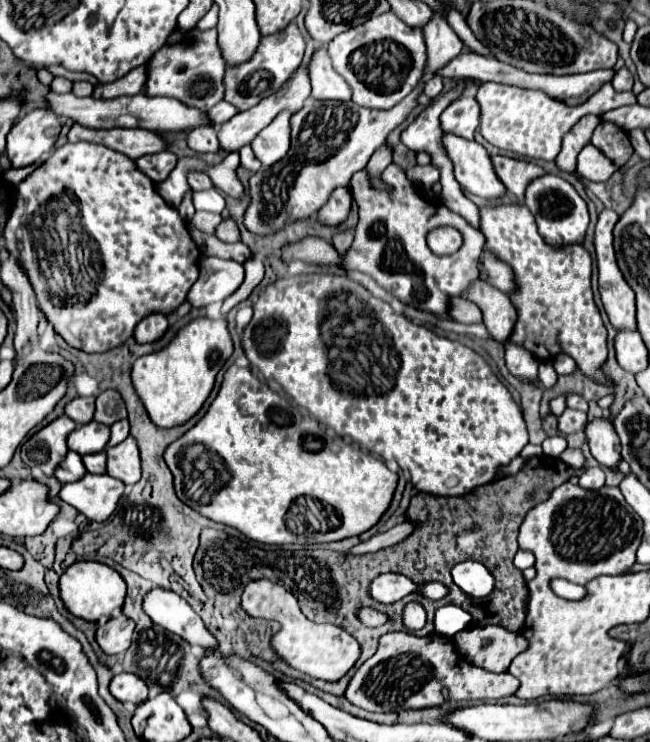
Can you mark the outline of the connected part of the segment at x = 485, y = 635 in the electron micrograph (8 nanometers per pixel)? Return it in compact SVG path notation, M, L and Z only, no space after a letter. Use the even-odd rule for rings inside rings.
M499 624L461 630L453 636L453 642L467 662L487 672L507 672L513 656L529 648L529 642L523 634L509 632Z

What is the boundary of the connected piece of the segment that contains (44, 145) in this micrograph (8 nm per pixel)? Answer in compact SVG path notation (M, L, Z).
M37 108L21 118L7 134L7 156L13 168L29 166L49 152L61 132L61 120L53 108Z

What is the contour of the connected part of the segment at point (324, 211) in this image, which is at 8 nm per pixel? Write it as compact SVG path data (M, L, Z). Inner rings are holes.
M335 188L335 192L329 196L327 204L319 212L319 220L325 224L341 224L347 218L347 212L351 208L351 194L347 188Z

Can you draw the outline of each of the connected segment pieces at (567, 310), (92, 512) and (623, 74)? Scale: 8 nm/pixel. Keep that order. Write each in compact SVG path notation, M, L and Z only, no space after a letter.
M503 204L495 208L481 208L481 230L497 256L511 264L519 282L519 290L511 296L519 318L509 340L525 344L525 348L541 360L567 352L575 358L583 374L601 384L609 384L609 378L599 370L607 358L607 330L591 292L589 252L581 244L547 244L539 236L535 218L527 206Z
M85 474L81 480L65 484L59 496L89 520L105 522L115 512L123 490L125 484L109 474Z
M621 68L621 70L617 70L617 76L615 76L615 80L613 80L611 84L613 84L613 88L617 88L617 90L631 90L631 86L633 86L633 76L629 74L627 68Z

